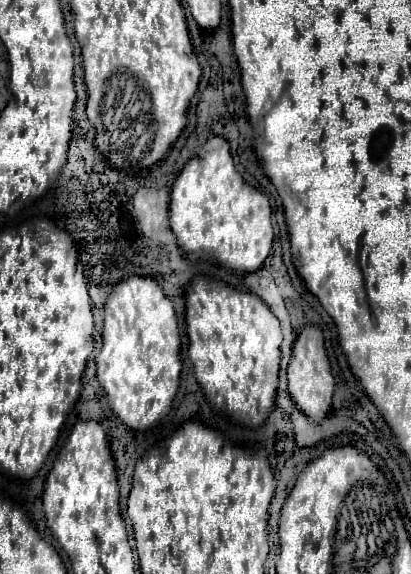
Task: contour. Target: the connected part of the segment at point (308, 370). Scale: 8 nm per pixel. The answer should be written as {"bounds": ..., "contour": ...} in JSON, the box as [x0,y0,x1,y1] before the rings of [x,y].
{"bounds":[288,325,334,421],"contour":[[[304,325],[292,343],[292,357],[288,365],[288,391],[296,405],[314,421],[320,421],[332,407],[334,377],[324,349],[324,335],[316,325]]]}

